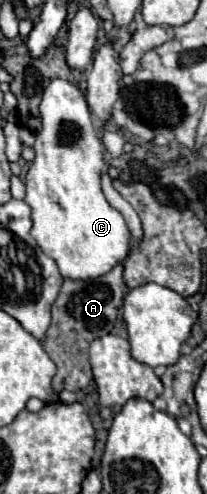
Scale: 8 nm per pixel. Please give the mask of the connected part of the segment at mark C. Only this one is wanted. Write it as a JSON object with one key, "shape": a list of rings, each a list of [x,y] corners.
{"shape":[[[52,80],[44,90],[42,104],[42,130],[36,132],[36,158],[26,174],[26,202],[32,208],[32,230],[30,236],[36,240],[40,250],[56,260],[62,278],[70,280],[92,280],[110,272],[116,264],[120,264],[130,250],[130,230],[122,218],[122,214],[112,208],[100,188],[102,174],[102,140],[98,130],[92,124],[88,104],[78,86],[66,80]]]}

